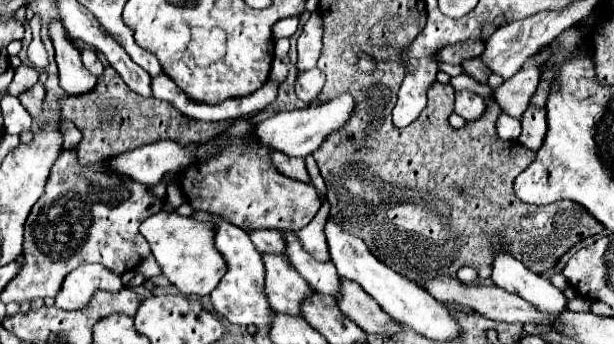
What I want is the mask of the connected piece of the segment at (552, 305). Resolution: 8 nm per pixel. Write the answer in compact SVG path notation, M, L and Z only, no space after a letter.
M503 249L495 251L491 279L497 287L523 297L525 301L533 303L533 307L539 307L539 311L547 311L551 315L551 325L555 325L559 315L567 311L565 295L555 285L551 285L549 279L531 273L521 261L513 259Z

